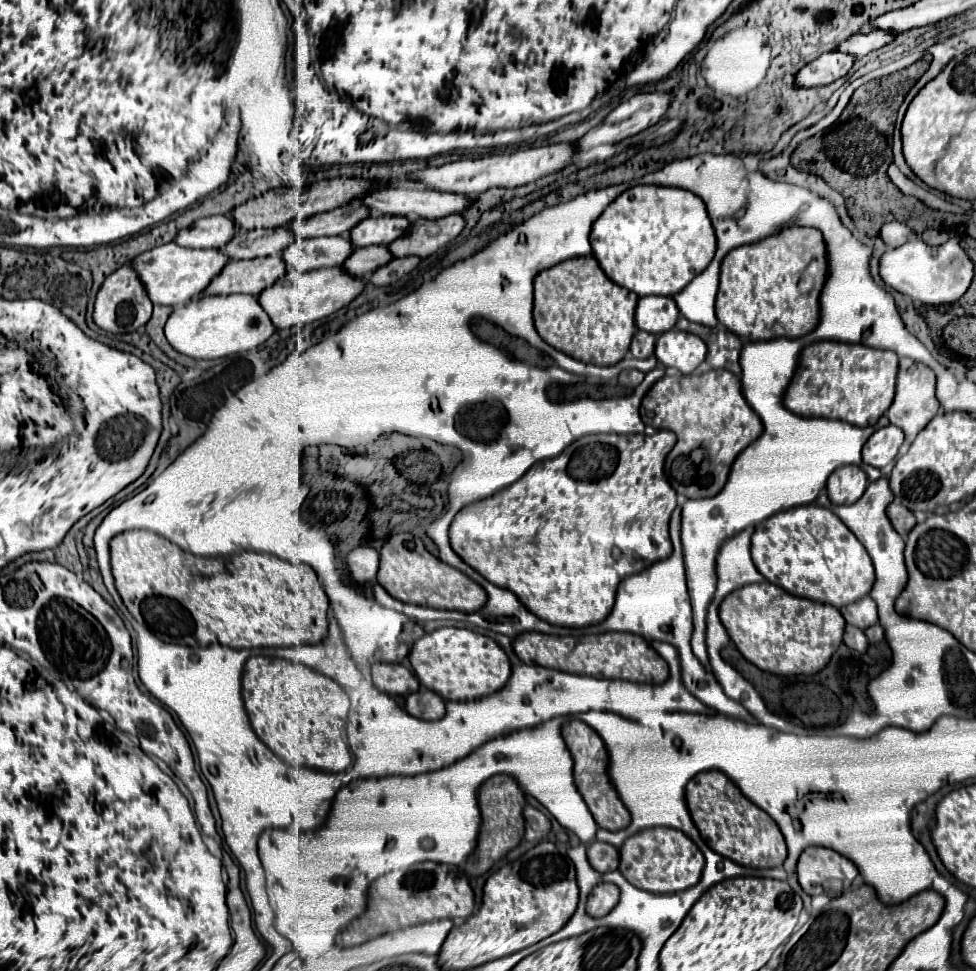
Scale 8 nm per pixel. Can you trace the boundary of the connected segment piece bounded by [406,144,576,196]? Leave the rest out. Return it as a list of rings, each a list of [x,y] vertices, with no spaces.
[[[554,144],[554,146],[544,146],[544,148],[532,148],[532,150],[516,150],[510,154],[492,154],[476,160],[456,160],[450,164],[442,166],[430,166],[420,172],[408,174],[406,178],[418,184],[426,184],[432,190],[438,192],[454,192],[462,196],[474,196],[480,192],[486,192],[490,188],[516,188],[522,184],[528,184],[532,180],[538,180],[542,176],[548,176],[552,172],[558,172],[564,168],[570,158],[574,156],[574,148],[570,144]]]

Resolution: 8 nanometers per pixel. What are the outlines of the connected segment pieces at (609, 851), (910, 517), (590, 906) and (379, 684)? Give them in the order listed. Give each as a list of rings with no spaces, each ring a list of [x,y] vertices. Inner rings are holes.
[[[592,842],[588,846],[586,856],[588,856],[590,866],[594,866],[594,870],[600,870],[600,874],[612,872],[618,868],[618,850],[612,844]]]
[[[890,504],[890,506],[886,508],[886,514],[888,514],[888,518],[890,518],[894,530],[906,540],[908,532],[916,526],[914,514],[912,514],[906,506],[900,506],[900,504]]]
[[[600,882],[598,886],[594,886],[594,890],[590,892],[588,896],[588,902],[586,902],[586,912],[594,918],[600,918],[600,916],[606,916],[618,902],[620,898],[620,892],[614,884],[608,884],[608,882]]]
[[[374,662],[372,664],[372,680],[380,692],[386,692],[392,696],[406,696],[420,688],[412,670],[402,664]]]

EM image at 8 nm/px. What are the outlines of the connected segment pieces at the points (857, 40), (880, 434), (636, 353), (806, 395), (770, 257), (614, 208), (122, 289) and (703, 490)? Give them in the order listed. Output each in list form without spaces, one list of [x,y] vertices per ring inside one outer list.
[[[870,30],[870,32],[850,36],[848,40],[842,42],[842,46],[836,46],[834,52],[844,52],[844,54],[852,54],[852,56],[866,56],[872,50],[878,50],[892,40],[894,40],[892,34],[886,34],[882,30]]]
[[[886,426],[874,432],[864,450],[862,450],[862,460],[864,464],[870,464],[874,468],[884,468],[886,464],[894,462],[900,446],[904,442],[904,432],[898,426]]]
[[[636,330],[632,344],[630,344],[630,354],[634,358],[650,358],[654,354],[654,346],[656,346],[654,334],[646,334],[642,330]]]
[[[814,342],[800,352],[798,366],[782,404],[806,418],[844,420],[854,426],[872,426],[890,408],[894,400],[898,356],[886,350],[874,350],[862,344]]]
[[[784,228],[760,242],[738,246],[726,254],[720,266],[720,288],[716,294],[716,318],[726,330],[742,340],[772,340],[778,336],[800,338],[818,324],[818,298],[826,280],[826,244],[816,228]]]
[[[638,184],[624,190],[594,222],[590,232],[590,246],[594,258],[608,278],[620,286],[636,292],[639,297],[648,295],[674,296],[692,278],[696,278],[712,260],[716,252],[716,236],[706,212],[704,202],[682,188],[664,188],[654,184]]]
[[[124,264],[116,272],[112,272],[104,284],[100,286],[94,302],[94,314],[92,320],[98,328],[110,332],[110,334],[122,334],[122,332],[136,332],[146,326],[146,322],[152,316],[152,302],[146,296],[146,290],[142,282],[138,280],[136,272],[130,264]]]
[[[728,370],[660,378],[646,392],[640,416],[644,424],[672,430],[678,436],[664,470],[672,488],[686,498],[716,496],[728,480],[734,458],[762,434],[760,418],[744,400],[738,378]]]

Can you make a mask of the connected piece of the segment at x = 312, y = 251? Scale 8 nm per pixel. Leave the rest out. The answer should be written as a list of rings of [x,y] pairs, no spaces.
[[[328,236],[328,238],[310,238],[310,240],[294,240],[280,256],[282,260],[298,270],[308,272],[316,268],[342,266],[342,262],[352,254],[354,246],[348,238]]]

